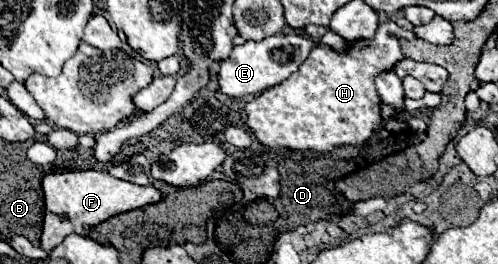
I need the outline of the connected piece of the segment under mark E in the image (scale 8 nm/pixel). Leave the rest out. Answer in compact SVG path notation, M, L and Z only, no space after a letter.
M274 34L260 42L244 42L242 46L234 46L232 56L220 62L218 72L218 90L230 98L242 98L250 94L260 94L282 80L286 80L298 66L308 58L314 42L304 34Z

